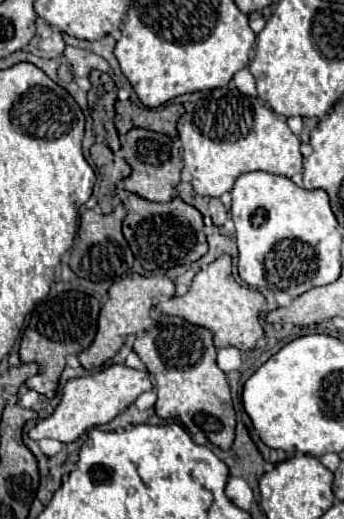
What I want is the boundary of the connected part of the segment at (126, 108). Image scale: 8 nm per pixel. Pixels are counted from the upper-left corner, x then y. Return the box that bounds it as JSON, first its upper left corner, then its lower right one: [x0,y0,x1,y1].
[116,101,182,139]

